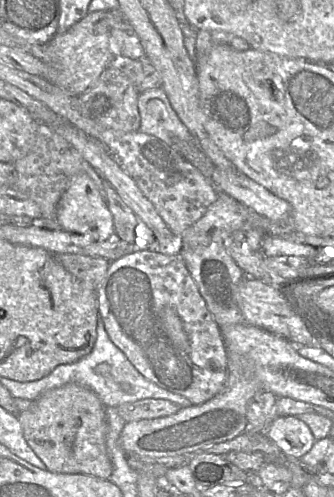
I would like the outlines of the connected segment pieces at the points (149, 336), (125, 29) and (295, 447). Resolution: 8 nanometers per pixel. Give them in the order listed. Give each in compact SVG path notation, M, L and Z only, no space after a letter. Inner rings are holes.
M143 250L111 261L98 297L100 318L108 336L147 380L184 396L193 405L203 404L223 390L228 376L228 356L221 329L180 256ZM166 308L172 308L181 319L188 337L186 346L178 346L166 334L161 321Z
M125 19L117 21L111 28L109 50L114 58L123 57L136 60L144 56L139 36Z
M296 416L277 417L266 429L266 435L295 458L304 456L316 441L309 426Z

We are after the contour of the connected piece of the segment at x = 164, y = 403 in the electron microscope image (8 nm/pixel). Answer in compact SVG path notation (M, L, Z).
M146 398L116 407L125 422L155 419L170 416L182 409L179 405L164 399Z

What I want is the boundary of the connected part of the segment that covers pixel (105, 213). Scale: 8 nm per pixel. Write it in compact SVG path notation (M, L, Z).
M85 172L79 173L61 196L55 219L60 230L88 235L96 241L106 241L115 235L113 215L108 208L102 185Z

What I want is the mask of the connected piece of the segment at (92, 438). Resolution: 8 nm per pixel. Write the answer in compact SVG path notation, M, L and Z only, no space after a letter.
M69 383L44 393L18 417L25 440L48 471L109 479L112 463L106 447L105 410L99 397L89 388Z

